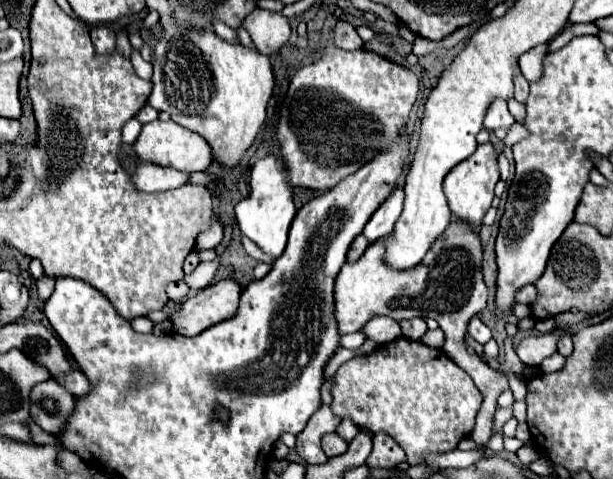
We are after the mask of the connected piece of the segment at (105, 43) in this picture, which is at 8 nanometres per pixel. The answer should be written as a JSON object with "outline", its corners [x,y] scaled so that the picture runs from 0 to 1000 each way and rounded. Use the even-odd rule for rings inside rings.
{"outline":[[[152,54],[148,58],[148,84],[155,92],[158,109],[181,109],[188,104],[188,67],[181,54]]]}

